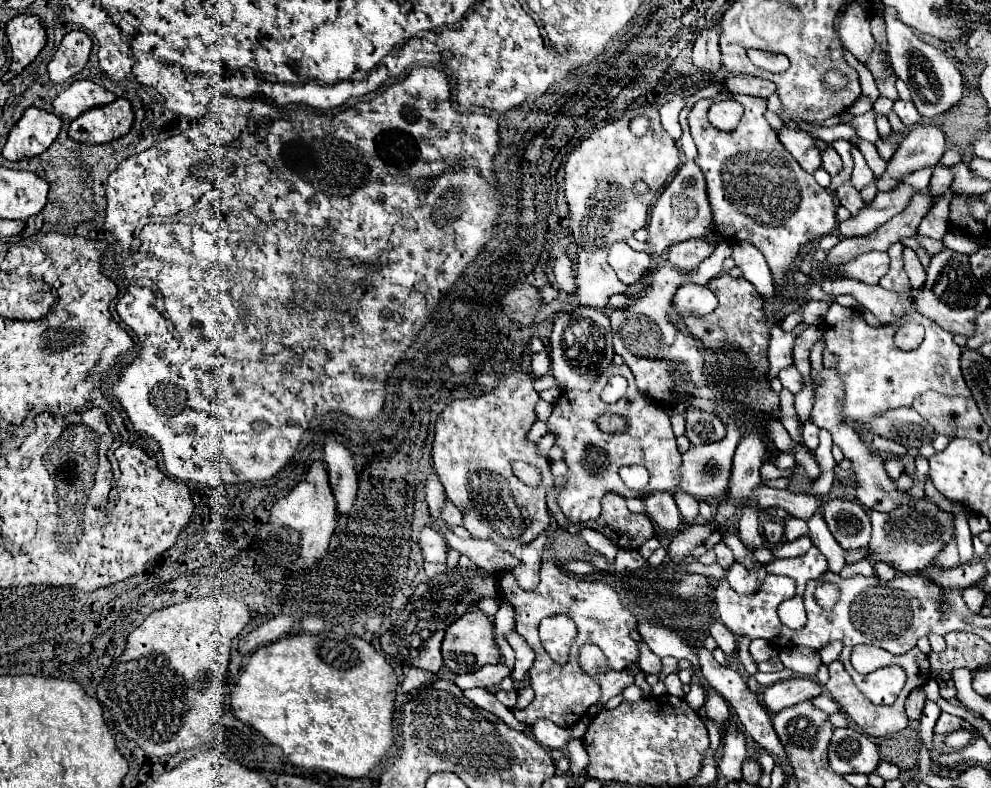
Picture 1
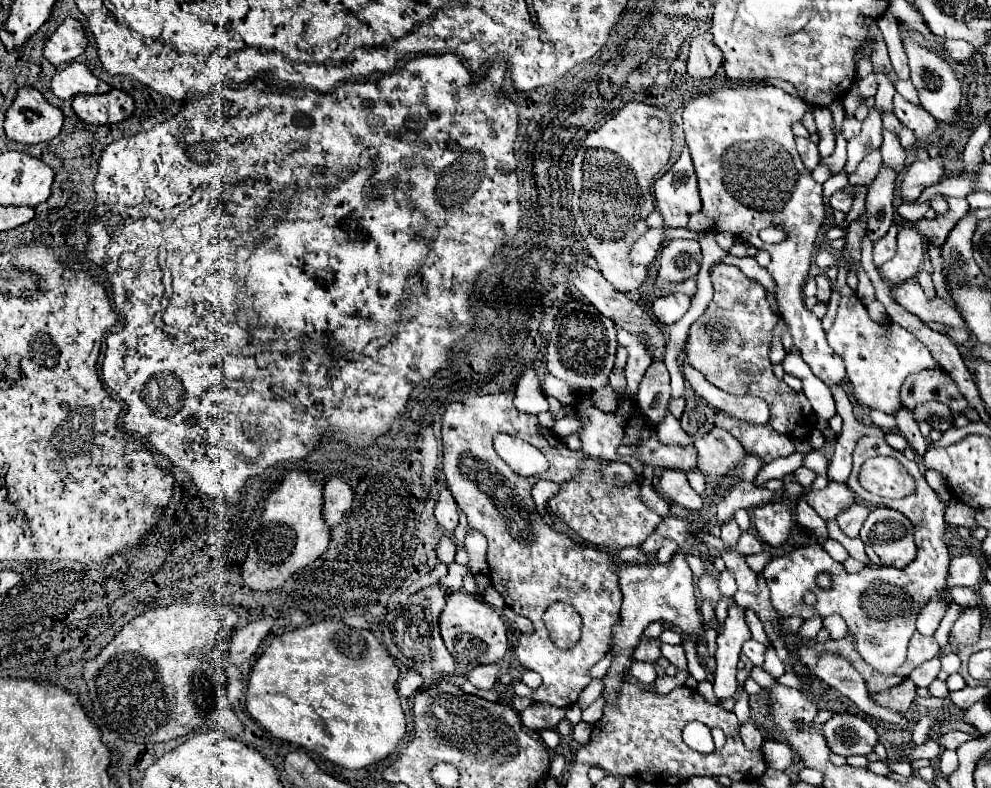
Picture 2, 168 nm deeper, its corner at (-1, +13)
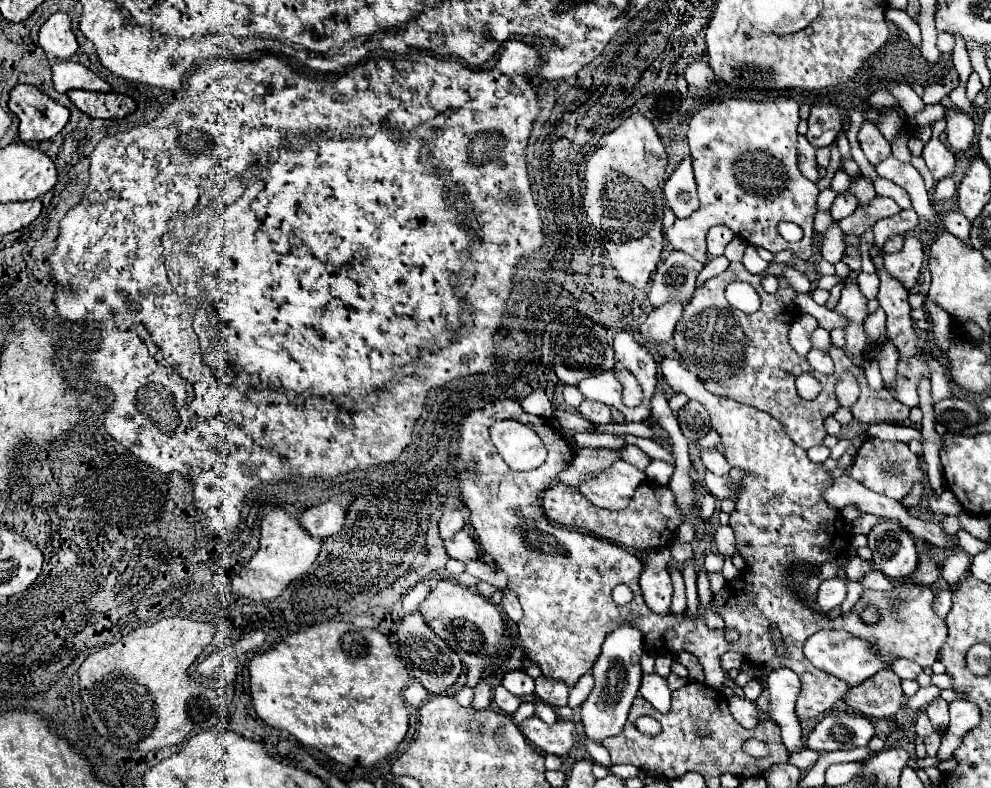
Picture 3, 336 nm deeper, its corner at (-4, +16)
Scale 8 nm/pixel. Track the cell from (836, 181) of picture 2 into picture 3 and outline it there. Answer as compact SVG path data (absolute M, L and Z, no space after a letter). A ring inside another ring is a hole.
M820 212L820 214L816 214L816 218L814 218L814 230L816 230L816 234L824 234L832 222L834 222L834 220L832 220L830 212Z

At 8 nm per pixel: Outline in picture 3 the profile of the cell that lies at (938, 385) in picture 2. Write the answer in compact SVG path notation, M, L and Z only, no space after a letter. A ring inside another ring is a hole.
M920 354L910 360L900 358L898 360L898 374L896 374L896 384L894 384L894 398L906 404L908 408L918 406L918 380L920 376L930 376L926 360L930 360L930 354Z

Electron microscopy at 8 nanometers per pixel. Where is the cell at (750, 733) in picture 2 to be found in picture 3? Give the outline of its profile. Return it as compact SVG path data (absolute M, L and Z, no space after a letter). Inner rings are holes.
M734 694L730 700L730 712L732 716L744 726L744 728L754 728L758 724L758 708L754 702L746 700L744 696L740 694Z

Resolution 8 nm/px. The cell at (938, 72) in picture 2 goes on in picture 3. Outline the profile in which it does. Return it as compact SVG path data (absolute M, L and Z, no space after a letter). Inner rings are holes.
M950 110L946 112L946 134L948 134L948 144L954 152L966 152L972 146L974 140L974 122L964 114L964 112L956 112Z

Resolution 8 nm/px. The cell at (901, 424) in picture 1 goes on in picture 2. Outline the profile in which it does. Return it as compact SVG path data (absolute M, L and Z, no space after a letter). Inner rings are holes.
M937 401L921 403L919 407L915 407L915 411L911 411L911 415L917 423L927 423L931 429L937 429L941 433L945 433L953 425L953 415L951 415L949 407L945 407L943 403L937 403Z

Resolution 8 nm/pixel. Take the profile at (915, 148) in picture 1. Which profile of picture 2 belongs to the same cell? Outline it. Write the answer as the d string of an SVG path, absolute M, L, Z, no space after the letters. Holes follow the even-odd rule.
M881 165L879 175L869 185L869 195L867 195L865 207L869 211L867 233L869 233L871 241L877 241L879 237L883 237L895 219L895 207L893 207L895 181L897 181L897 171Z

